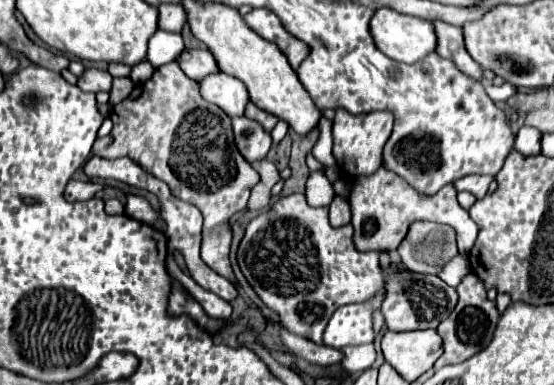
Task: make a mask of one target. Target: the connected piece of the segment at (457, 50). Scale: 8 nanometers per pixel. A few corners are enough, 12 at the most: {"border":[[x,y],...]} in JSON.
{"border":[[434,21],[436,53],[456,63],[470,79],[484,81],[482,67],[470,59],[462,29]]}

